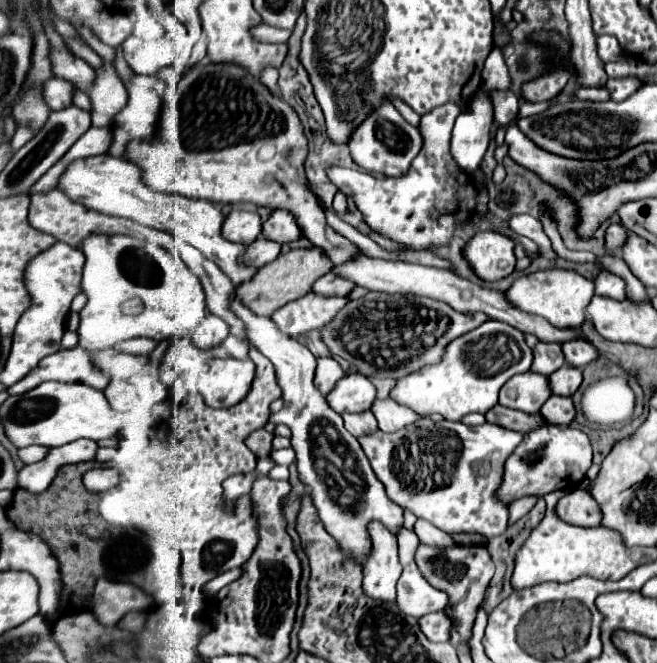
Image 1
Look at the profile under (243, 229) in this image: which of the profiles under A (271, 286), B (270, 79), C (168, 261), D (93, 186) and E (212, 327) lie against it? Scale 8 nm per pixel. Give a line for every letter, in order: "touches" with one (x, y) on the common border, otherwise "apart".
A: apart
B: apart
C: apart
D: touches (228, 238)
E: apart

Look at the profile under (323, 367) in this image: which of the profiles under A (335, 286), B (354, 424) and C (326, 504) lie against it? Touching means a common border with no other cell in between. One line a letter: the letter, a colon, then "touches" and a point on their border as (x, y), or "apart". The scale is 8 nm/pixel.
A: apart
B: apart
C: touches (314, 382)

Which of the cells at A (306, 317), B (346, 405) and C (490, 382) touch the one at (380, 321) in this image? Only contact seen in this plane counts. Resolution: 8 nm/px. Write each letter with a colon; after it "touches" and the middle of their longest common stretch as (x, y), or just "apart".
A: touches (333, 317)
B: touches (362, 374)
C: touches (443, 351)

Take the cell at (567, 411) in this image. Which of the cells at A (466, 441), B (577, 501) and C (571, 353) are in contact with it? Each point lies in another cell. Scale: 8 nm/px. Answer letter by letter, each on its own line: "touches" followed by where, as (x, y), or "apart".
A: apart
B: apart
C: apart

